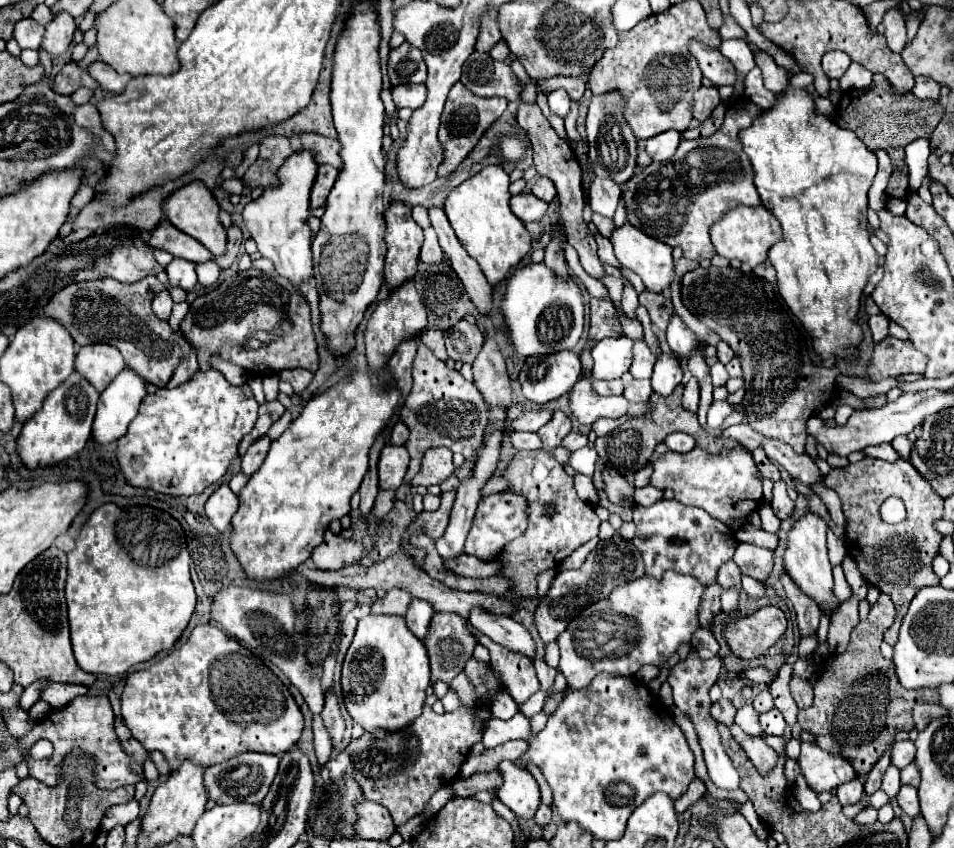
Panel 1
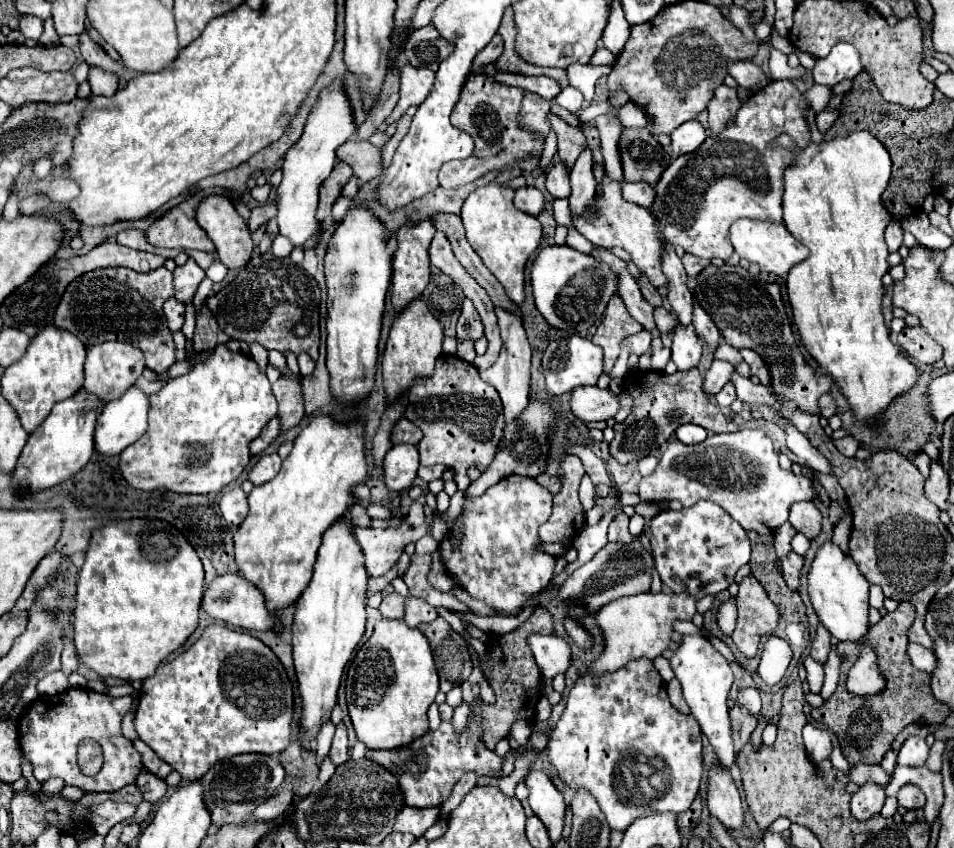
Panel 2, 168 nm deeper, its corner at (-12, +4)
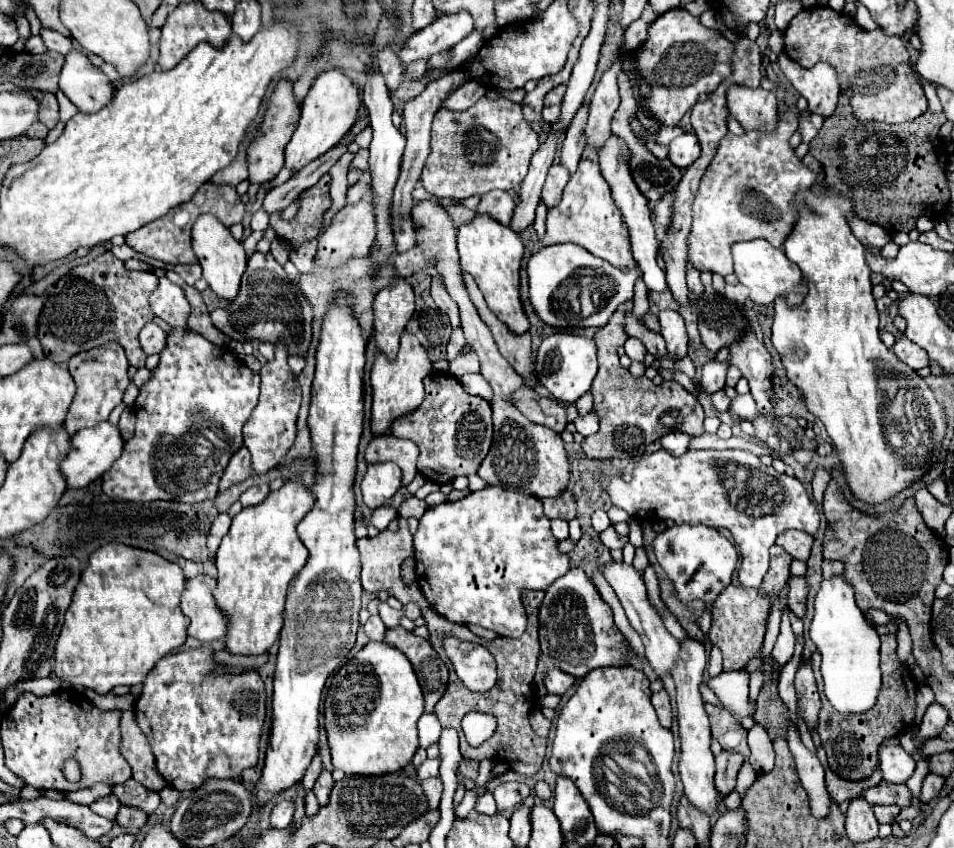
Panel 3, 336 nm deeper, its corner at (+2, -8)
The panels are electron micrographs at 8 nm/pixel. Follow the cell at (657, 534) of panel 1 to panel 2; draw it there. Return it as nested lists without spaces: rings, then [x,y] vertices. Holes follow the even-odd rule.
[[[707,500],[679,512],[663,510],[645,532],[651,540],[655,566],[663,584],[675,594],[689,594],[697,600],[729,588],[735,572],[745,566],[751,556],[747,532],[721,506]]]

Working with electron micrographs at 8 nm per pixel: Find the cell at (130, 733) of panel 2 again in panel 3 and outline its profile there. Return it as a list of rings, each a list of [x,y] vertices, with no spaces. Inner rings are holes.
[[[131,710],[121,712],[121,754],[133,768],[133,778],[137,782],[153,790],[161,790],[165,786],[163,776],[155,768],[155,758],[149,742],[137,726],[135,714]]]

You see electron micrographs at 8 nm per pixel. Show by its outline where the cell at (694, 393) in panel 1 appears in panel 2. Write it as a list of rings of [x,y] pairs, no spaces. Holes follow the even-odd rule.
[[[713,360],[711,368],[705,374],[705,382],[703,382],[703,390],[707,394],[717,394],[731,378],[731,374],[735,372],[735,366],[727,360]]]

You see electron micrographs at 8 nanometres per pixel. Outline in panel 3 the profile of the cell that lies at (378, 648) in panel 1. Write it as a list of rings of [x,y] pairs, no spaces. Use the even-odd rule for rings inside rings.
[[[369,642],[359,650],[351,660],[347,660],[327,692],[325,702],[325,728],[331,746],[333,766],[345,774],[389,774],[405,768],[411,762],[419,738],[417,738],[417,720],[423,714],[423,692],[417,682],[417,674],[409,660],[387,642]]]

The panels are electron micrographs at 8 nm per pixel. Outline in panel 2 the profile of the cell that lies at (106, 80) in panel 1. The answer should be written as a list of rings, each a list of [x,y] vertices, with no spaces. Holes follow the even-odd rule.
[[[81,32],[81,34],[79,34],[79,50],[81,50],[81,56],[85,58],[87,64],[91,64],[91,66],[101,66],[101,68],[105,68],[105,70],[109,70],[109,72],[115,72],[115,74],[121,74],[121,72],[123,72],[123,66],[119,66],[117,62],[113,62],[113,60],[105,54],[105,50],[87,36],[87,32]]]

